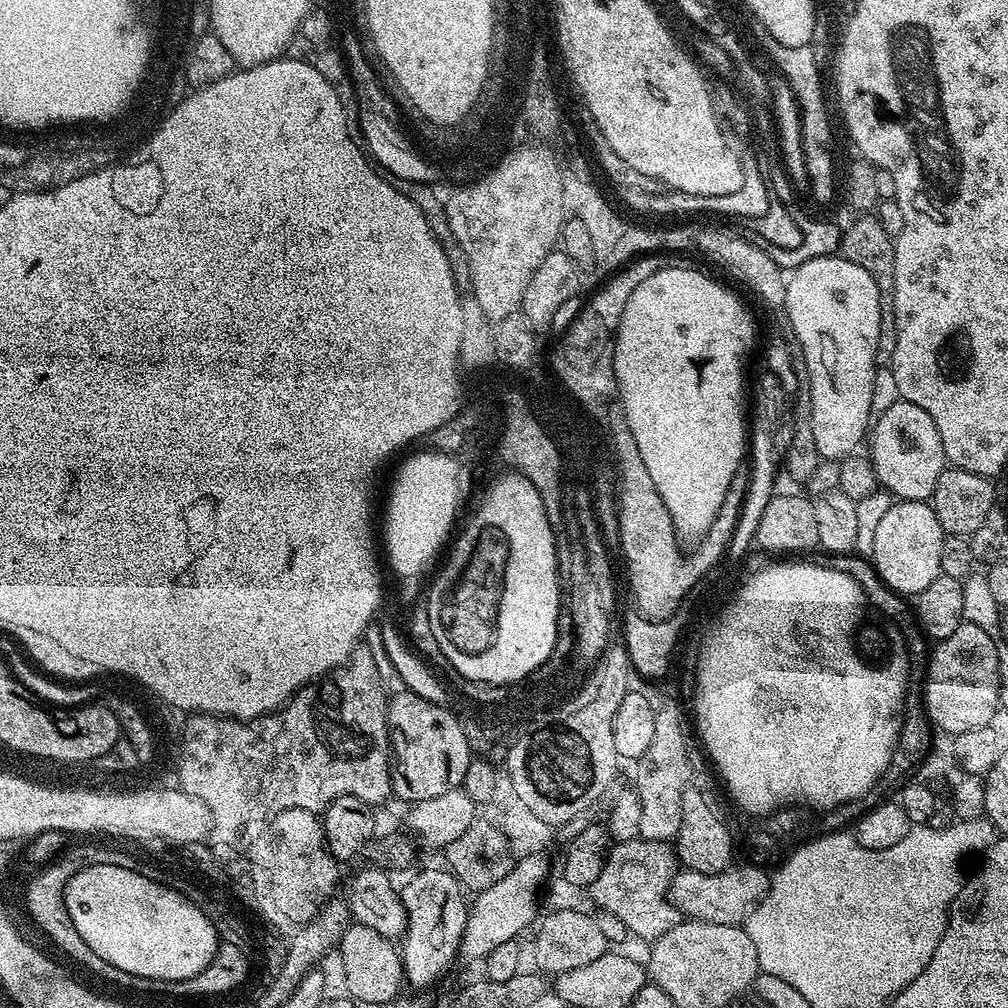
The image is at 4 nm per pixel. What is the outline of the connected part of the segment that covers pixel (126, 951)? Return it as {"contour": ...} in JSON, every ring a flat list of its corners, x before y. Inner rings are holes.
{"contour":[[92,865,74,874,72,880,68,883,65,902,68,907,69,917,73,920,74,929,78,930,78,934,85,939,90,949,94,950,94,954,98,954,106,962,112,963,119,970,124,970,126,974,140,977,143,980,174,981,190,979,190,977,202,971,211,962,211,959,214,958,218,945,218,937,215,926,210,922,210,918,206,918,204,911,192,900,188,899,183,891,175,892,172,888,174,887,169,886,167,883,159,884,158,881,142,878,141,874,136,870,126,870,122,866,114,865]]}

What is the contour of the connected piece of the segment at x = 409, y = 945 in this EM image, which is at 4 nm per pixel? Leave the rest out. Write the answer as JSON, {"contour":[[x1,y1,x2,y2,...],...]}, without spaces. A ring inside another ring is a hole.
{"contour":[[432,868,429,870,429,872,418,873,417,876,409,882,408,892,406,888,406,891,402,896,404,905,408,910,408,929,404,931,404,935,402,937,402,959,404,962,404,979,409,985,413,984,414,987,420,988,423,986,423,984,428,984,431,982,431,980,438,979,439,976,442,975,443,972,451,966,452,959,457,959,460,950,460,943,464,937,464,931,466,930,466,922,468,921,468,909,470,907,469,901,467,899,464,901,464,895,466,895,465,889,459,884,459,882,457,882,455,876,453,876,452,873,447,870,441,870,441,872,439,872,438,869]]}

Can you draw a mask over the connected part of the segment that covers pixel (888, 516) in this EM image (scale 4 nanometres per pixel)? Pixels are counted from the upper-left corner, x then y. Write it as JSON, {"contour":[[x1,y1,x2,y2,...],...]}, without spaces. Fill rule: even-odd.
{"contour":[[896,500,883,515,875,531,870,557,876,572,895,592,905,598,914,598,936,576,941,575,942,542,945,533,934,514,931,503,922,500]]}

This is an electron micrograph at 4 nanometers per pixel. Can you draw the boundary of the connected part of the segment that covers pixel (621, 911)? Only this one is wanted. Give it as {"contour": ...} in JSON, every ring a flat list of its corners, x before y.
{"contour":[[637,838,616,844,609,851,602,874,593,882,590,895,599,909,618,916,631,935,651,942,681,921,681,913,669,896,677,870,675,849,667,841]]}

